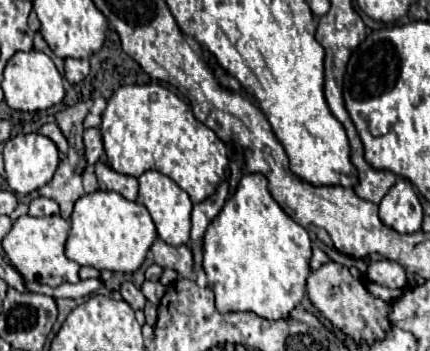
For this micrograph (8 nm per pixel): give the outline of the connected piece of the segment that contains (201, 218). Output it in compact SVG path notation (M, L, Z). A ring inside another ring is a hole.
M227 180L217 188L217 192L213 196L209 196L205 202L199 202L193 206L193 228L191 228L191 250L193 250L193 262L195 262L195 270L201 270L201 256L203 256L203 234L207 230L207 224L219 214L219 210L223 208L225 200L229 194L229 186Z

